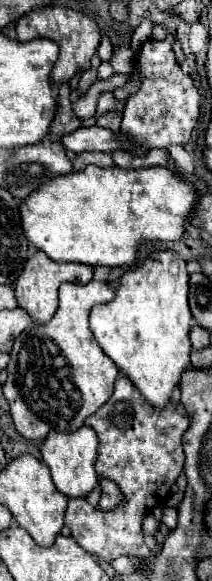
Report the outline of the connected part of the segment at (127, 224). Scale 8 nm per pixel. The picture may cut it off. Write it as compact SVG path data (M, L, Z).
M88 166L84 170L72 170L70 174L44 182L20 204L20 220L28 242L54 262L80 262L88 266L132 266L140 242L174 242L182 238L190 218L190 208L196 206L194 192L196 190L192 184L182 180L170 168L122 170L116 166Z

